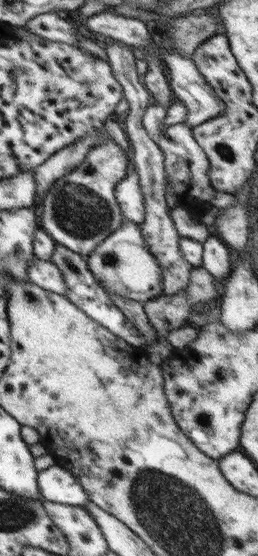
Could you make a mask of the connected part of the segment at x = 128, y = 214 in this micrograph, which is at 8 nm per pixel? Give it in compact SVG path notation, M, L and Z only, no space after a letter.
M136 169L128 172L116 186L115 196L125 219L138 225L143 224L145 220L144 196Z

